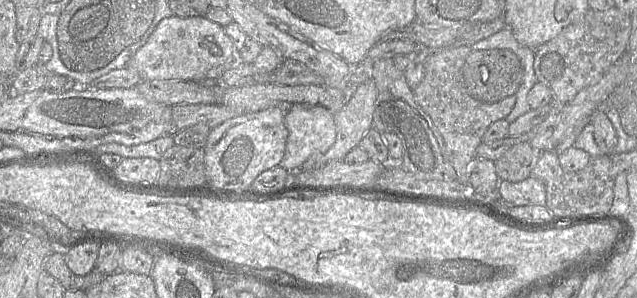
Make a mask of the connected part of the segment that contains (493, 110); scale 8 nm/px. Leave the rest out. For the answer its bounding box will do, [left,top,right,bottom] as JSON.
[413,47,516,185]

